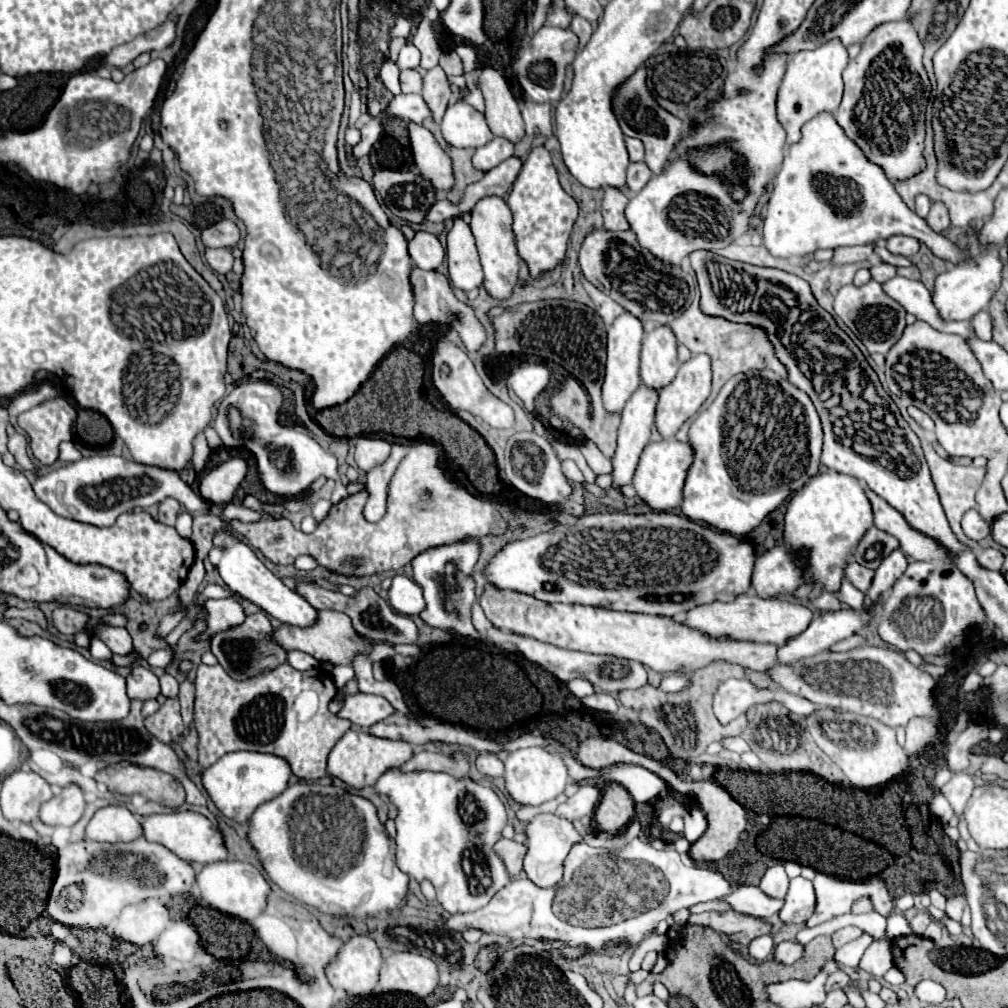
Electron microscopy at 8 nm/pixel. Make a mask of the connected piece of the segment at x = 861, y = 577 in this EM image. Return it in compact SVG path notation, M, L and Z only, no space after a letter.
M852 562L846 566L846 578L860 590L860 592L868 592L872 578L874 578L874 570L860 566L858 562Z

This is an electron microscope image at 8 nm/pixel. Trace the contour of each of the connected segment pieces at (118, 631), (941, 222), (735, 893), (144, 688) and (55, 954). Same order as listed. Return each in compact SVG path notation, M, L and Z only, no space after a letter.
M96 626L94 634L98 638L102 638L106 642L106 646L120 656L126 656L130 652L134 652L134 644L132 644L132 636L126 628L112 628L112 626Z
M938 202L932 204L926 222L930 224L932 230L948 230L948 210L946 210L946 206L938 204Z
M738 886L720 900L730 904L732 910L736 912L742 912L746 916L758 916L758 918L770 918L778 914L778 910L784 904L782 900L768 898L758 886Z
M142 666L134 668L132 674L126 678L126 684L128 684L128 696L130 698L138 698L138 700L146 702L146 700L160 696L158 678L148 668L142 668Z
M57 943L50 953L50 957L54 963L66 968L76 964L76 957L64 943Z

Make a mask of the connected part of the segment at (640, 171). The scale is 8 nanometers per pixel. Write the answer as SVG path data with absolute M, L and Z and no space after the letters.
M634 162L628 166L628 176L626 176L626 184L628 184L628 190L630 194L636 194L640 192L652 178L652 172L650 168L646 166L646 162Z

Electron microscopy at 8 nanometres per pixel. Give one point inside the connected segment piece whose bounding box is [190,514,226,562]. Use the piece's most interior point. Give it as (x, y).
(204, 526)

